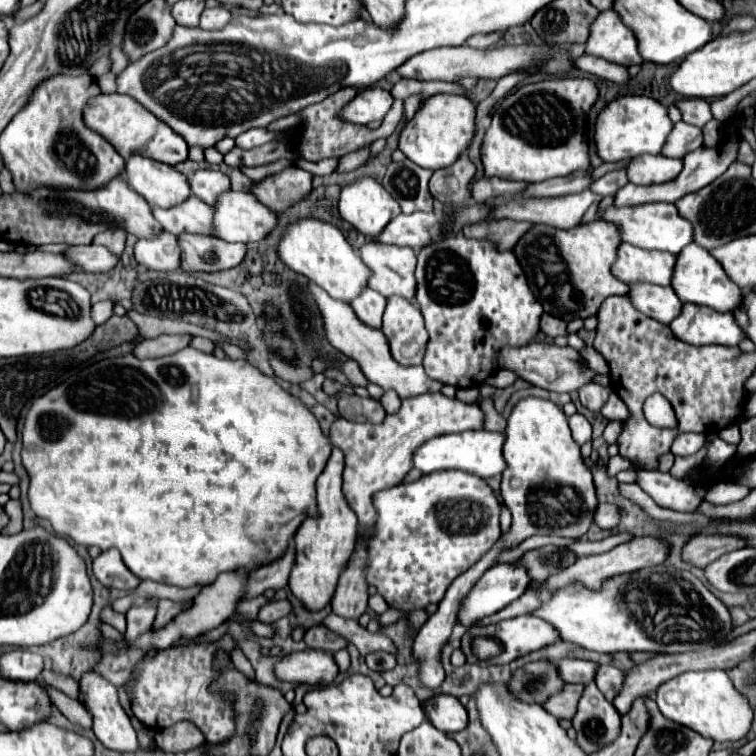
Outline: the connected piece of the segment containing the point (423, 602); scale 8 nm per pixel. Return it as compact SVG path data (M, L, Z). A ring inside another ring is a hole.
M435 471L423 475L419 481L381 491L375 495L375 509L379 517L369 539L367 583L377 587L377 593L385 597L389 607L401 611L425 609L431 603L439 603L451 581L473 567L473 563L477 563L477 559L481 559L481 555L485 555L501 537L501 503L485 479L467 471Z

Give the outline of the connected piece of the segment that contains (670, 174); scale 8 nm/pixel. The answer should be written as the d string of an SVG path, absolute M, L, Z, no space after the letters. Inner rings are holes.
M641 155L641 159L631 159L627 165L627 177L635 185L653 185L675 179L681 173L681 159L671 159L665 155Z

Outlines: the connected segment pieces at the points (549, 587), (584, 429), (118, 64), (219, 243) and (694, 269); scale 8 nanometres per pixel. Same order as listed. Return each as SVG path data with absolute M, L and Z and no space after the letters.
M637 537L629 543L623 543L623 545L617 545L615 549L607 551L607 553L601 553L601 555L589 555L589 557L579 557L571 567L567 569L561 569L557 575L549 577L545 583L539 583L539 589L541 591L525 591L517 601L513 601L511 605L507 605L505 609L501 609L499 613L491 615L491 617L485 617L479 625L489 625L489 623L499 623L503 619L511 619L511 617L517 617L517 615L525 615L533 609L537 609L543 601L547 601L551 597L551 591L557 589L557 587L563 587L567 583L573 583L573 581L579 581L591 589L597 589L601 585L603 579L609 579L613 575L619 575L619 573L633 573L633 571L639 571L639 569L645 569L645 567L653 567L653 565L661 565L667 555L669 555L669 543L659 539L659 537Z
M575 413L573 417L569 417L569 427L571 427L573 439L575 439L579 445L591 441L591 425L589 425L589 421L587 421L583 415Z
M113 49L113 51L111 51L111 59L113 59L113 69L111 69L111 71L113 71L115 75L119 75L119 73L129 65L129 61L127 61L127 57L123 55L121 49L117 49L117 51Z
M181 233L179 237L181 247L181 269L183 271L225 271L237 267L245 255L245 243L227 243L217 237Z
M689 243L681 255L677 255L677 267L673 267L673 291L683 303L695 303L695 305L705 305L721 313L729 313L735 307L741 305L741 289L729 281L727 273L723 267L717 263L717 259L705 251L703 247L697 247L695 243Z

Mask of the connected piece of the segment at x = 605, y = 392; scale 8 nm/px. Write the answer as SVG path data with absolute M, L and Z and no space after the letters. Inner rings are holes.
M597 383L581 387L579 389L581 405L587 407L589 411L599 411L605 405L605 399L609 399L609 391L611 391L611 387L601 387Z

